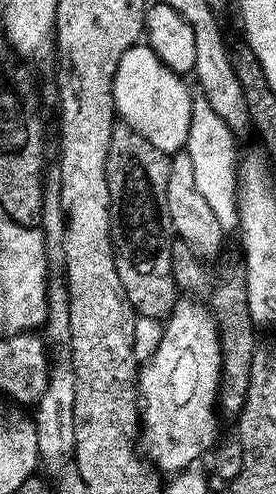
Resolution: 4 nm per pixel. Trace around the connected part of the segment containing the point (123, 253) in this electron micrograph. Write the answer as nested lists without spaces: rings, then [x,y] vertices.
[[[118,121],[111,132],[111,142],[107,148],[107,188],[111,196],[109,211],[113,217],[113,255],[119,280],[127,292],[127,300],[142,318],[168,318],[179,297],[177,282],[173,279],[171,260],[171,227],[167,212],[167,176],[170,155],[164,154],[151,140],[139,136],[135,128]]]

